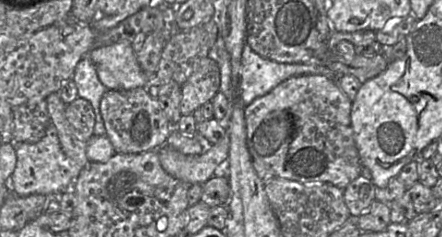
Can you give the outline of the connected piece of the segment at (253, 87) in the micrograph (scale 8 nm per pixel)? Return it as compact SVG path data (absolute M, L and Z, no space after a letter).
M246 42L241 57L241 79L238 96L243 105L265 95L284 80L304 74L339 77L323 61L281 63L260 56Z

